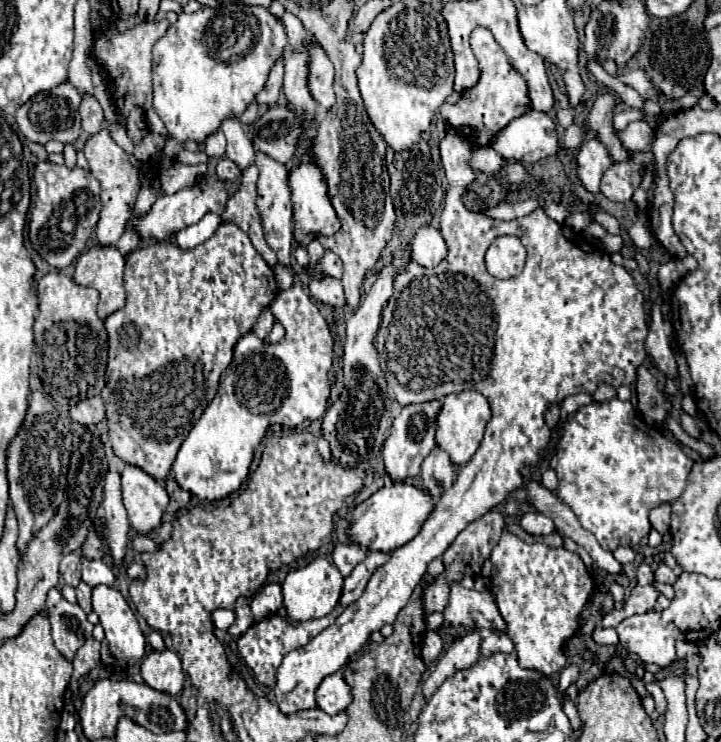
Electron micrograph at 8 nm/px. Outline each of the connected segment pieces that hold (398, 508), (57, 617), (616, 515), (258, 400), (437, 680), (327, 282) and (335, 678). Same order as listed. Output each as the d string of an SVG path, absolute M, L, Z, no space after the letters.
M389 482L373 496L369 496L365 502L357 504L351 516L347 536L351 544L357 544L361 548L377 552L393 552L395 548L407 544L419 534L423 522L433 512L433 508L435 508L433 498L423 490L409 486L405 482Z
M57 588L49 590L45 608L49 610L53 642L57 650L71 662L75 652L91 636L93 624L87 620L87 614L77 604L69 604Z
M613 398L611 402L603 404L593 402L589 406L603 408L585 408L597 412L571 416L561 426L557 454L551 458L551 468L557 472L559 478L559 486L555 492L559 500L571 506L581 526L595 534L601 548L615 550L619 546L637 546L641 538L645 538L651 530L647 516L649 510L663 502L673 502L683 494L693 462L683 454L677 442L661 440L661 434L641 420L639 412L631 406L631 402L621 402Z
M299 282L277 294L271 312L285 328L285 338L271 344L249 332L237 342L233 360L221 376L213 402L187 434L173 462L171 472L181 490L201 502L223 500L243 484L253 450L261 444L271 424L295 428L305 420L323 418L327 410L333 338L323 314Z
M473 628L471 634L467 634L465 638L455 640L443 654L441 658L435 662L431 674L427 676L427 680L423 682L423 694L429 700L431 694L435 694L435 690L451 676L455 674L455 670L465 670L467 666L471 666L471 662L477 662L481 652L479 652L479 644L481 644L481 636L479 630Z
M309 268L309 294L313 300L319 300L321 304L329 304L329 306L345 306L345 296L343 296L343 286L341 280L337 278L317 278Z
M341 672L327 676L317 688L317 706L327 714L339 714L351 704L351 686Z

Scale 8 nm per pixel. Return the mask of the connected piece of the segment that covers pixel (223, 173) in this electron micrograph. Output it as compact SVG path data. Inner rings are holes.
M221 158L217 164L217 176L221 180L237 180L241 178L241 170L229 158Z

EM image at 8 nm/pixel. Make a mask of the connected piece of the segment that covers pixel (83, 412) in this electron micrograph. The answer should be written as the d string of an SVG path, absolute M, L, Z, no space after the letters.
M101 396L85 398L83 402L77 402L75 406L69 408L69 416L83 426L97 424L97 422L105 420L105 404L103 404Z

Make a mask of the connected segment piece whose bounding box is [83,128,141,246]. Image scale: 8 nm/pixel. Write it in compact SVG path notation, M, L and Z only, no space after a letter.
M99 130L97 134L89 136L85 142L85 158L89 162L91 174L101 182L101 218L97 224L97 244L99 246L115 246L121 234L125 232L125 226L133 214L135 198L139 192L139 170L129 162L129 156L117 146L117 142L111 138L109 130Z

